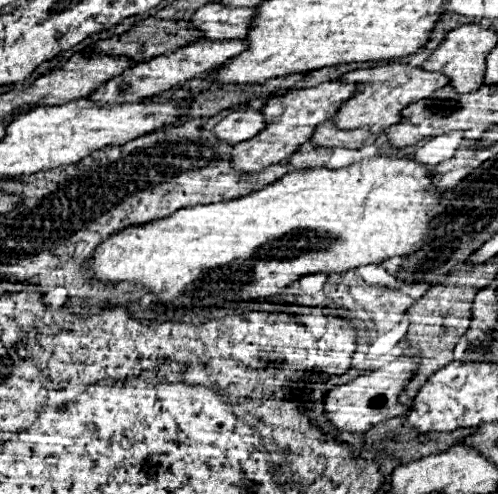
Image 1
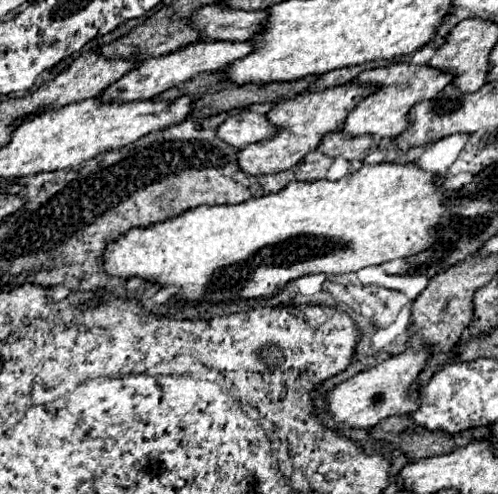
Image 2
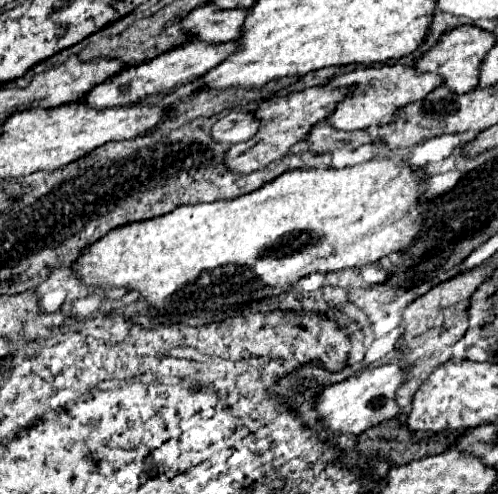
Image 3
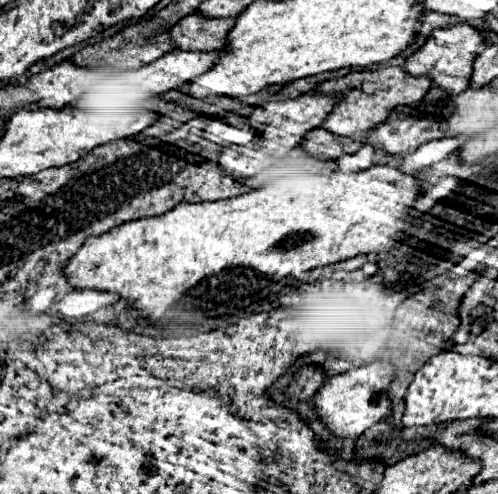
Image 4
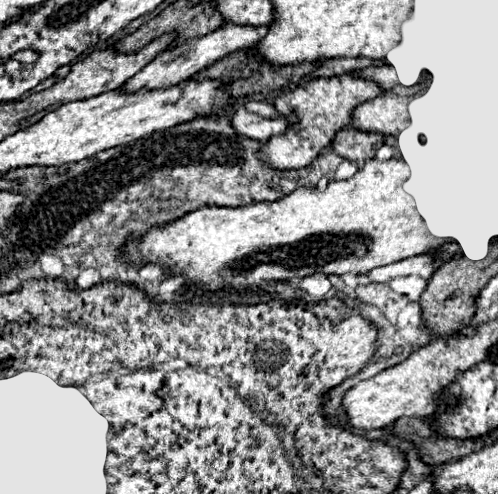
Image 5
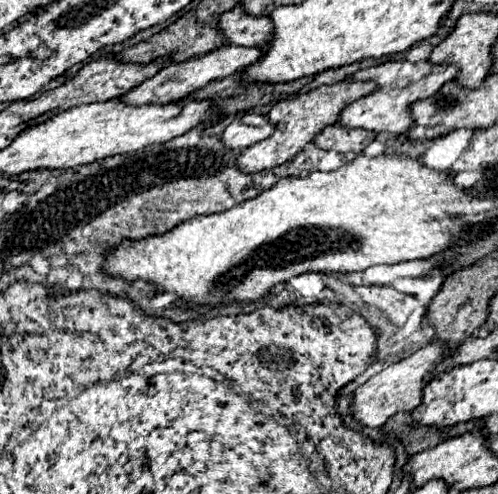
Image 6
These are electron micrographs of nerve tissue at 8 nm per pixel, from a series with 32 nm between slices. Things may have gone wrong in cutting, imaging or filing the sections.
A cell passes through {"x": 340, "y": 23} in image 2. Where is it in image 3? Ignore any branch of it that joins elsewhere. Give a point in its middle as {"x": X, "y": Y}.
{"x": 356, "y": 23}

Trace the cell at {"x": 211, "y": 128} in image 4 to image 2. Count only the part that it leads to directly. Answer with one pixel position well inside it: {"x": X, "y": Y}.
{"x": 240, "y": 131}

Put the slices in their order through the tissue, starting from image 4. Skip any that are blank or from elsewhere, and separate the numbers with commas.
4, 3, 1, 2, 6, 5

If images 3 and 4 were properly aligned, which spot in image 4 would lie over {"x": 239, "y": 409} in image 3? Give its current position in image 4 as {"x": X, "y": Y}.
{"x": 247, "y": 409}

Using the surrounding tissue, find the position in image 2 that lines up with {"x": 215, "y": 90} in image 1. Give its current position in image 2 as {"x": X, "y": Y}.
{"x": 211, "y": 92}

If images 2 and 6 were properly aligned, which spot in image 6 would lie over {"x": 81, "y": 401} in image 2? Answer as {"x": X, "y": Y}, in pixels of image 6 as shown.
{"x": 87, "y": 408}

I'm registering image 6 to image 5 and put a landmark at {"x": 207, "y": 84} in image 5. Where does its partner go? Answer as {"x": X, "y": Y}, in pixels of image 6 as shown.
{"x": 209, "y": 100}

